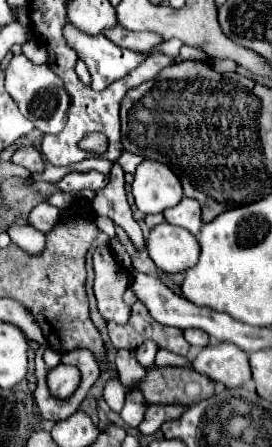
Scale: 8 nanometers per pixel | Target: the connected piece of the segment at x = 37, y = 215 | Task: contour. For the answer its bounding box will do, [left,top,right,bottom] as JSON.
[29,203,61,233]

